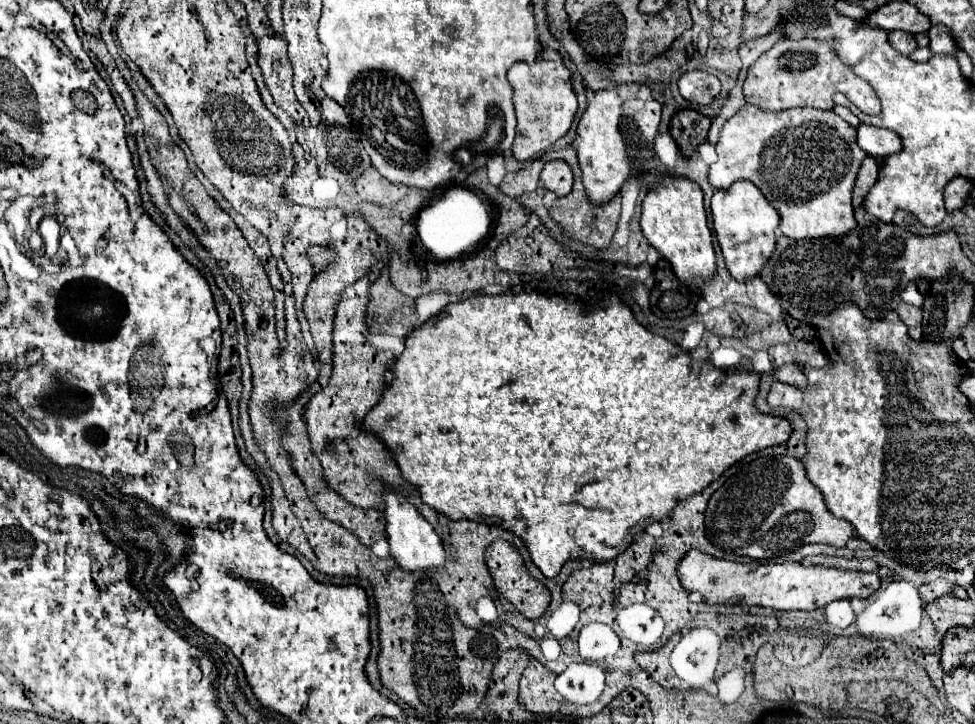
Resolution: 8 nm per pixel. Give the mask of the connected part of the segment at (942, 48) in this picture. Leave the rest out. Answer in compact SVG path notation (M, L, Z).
M944 24L932 26L928 30L928 36L930 36L930 48L934 54L954 54L956 44L954 44L948 28L944 28Z

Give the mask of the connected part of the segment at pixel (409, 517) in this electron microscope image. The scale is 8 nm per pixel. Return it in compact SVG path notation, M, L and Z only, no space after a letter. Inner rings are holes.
M384 492L384 518L386 518L386 536L390 544L390 554L394 560L406 568L406 570L420 570L420 568L440 568L446 562L446 552L442 546L442 540L434 532L434 528L426 522L426 518L414 508L408 498L394 494L394 492Z

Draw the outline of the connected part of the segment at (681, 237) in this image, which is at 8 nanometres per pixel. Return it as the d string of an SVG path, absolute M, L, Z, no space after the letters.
M662 176L658 184L650 186L642 202L640 226L648 242L672 264L672 270L682 284L698 288L716 272L712 234L704 212L704 192L694 180L682 176Z

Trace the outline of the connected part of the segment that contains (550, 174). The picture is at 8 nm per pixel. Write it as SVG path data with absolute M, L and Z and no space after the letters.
M552 160L552 162L546 162L546 166L542 168L540 180L546 190L556 192L556 196L566 196L572 190L574 174L564 160Z

